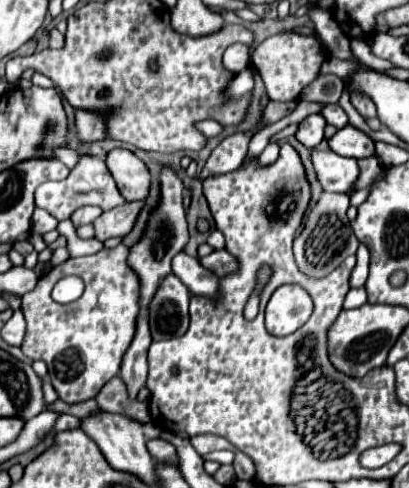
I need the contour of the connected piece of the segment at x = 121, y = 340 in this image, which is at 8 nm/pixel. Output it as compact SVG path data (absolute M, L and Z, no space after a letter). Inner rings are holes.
M117 245L113 249L105 247L89 257L71 257L41 277L35 289L21 299L21 311L27 323L21 351L31 361L47 363L49 379L65 403L93 399L101 391L101 385L119 373L123 355L135 337L141 283L137 281L137 273L129 269L127 255L129 247ZM67 275L81 277L85 291L77 301L61 305L51 299L51 289Z

